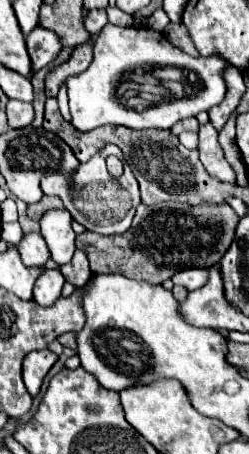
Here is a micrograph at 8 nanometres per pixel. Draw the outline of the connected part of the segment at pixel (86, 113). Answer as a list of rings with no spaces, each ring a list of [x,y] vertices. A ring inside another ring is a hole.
[[[105,25],[95,39],[93,61],[91,61],[89,69],[77,77],[67,79],[71,125],[83,133],[91,131],[95,127],[101,127],[101,125],[123,125],[123,127],[131,127],[131,129],[171,129],[177,121],[195,117],[201,111],[209,111],[211,107],[215,107],[223,101],[225,91],[227,91],[227,85],[223,81],[223,69],[227,69],[227,67],[231,67],[231,63],[223,61],[219,55],[211,55],[211,57],[187,55],[183,49],[171,45],[169,39],[161,31],[153,31],[147,27]],[[145,67],[153,69],[153,75],[149,75],[147,81],[129,77],[131,73],[135,73],[135,69],[145,69]],[[165,69],[175,71],[177,73],[175,79],[165,77],[165,73],[163,73]],[[137,87],[157,87],[157,93],[163,87],[173,87],[173,89],[171,89],[171,95],[163,97],[163,95],[155,95],[155,93],[149,93],[149,91],[137,89]]]

